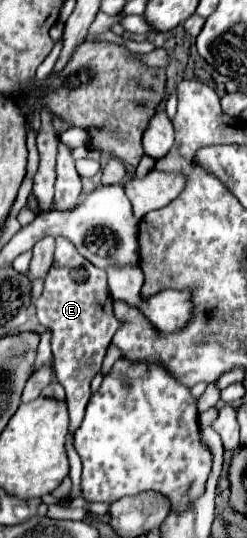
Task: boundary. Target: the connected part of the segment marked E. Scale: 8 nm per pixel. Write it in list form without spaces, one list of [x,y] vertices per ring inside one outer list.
[[[55,237],[53,265],[45,277],[45,287],[41,297],[35,301],[37,317],[43,327],[53,333],[53,367],[55,379],[67,391],[69,405],[69,433],[75,435],[79,429],[85,407],[91,397],[91,379],[101,369],[107,347],[121,325],[113,313],[113,297],[107,285],[107,273],[89,265],[75,245],[67,237]]]

